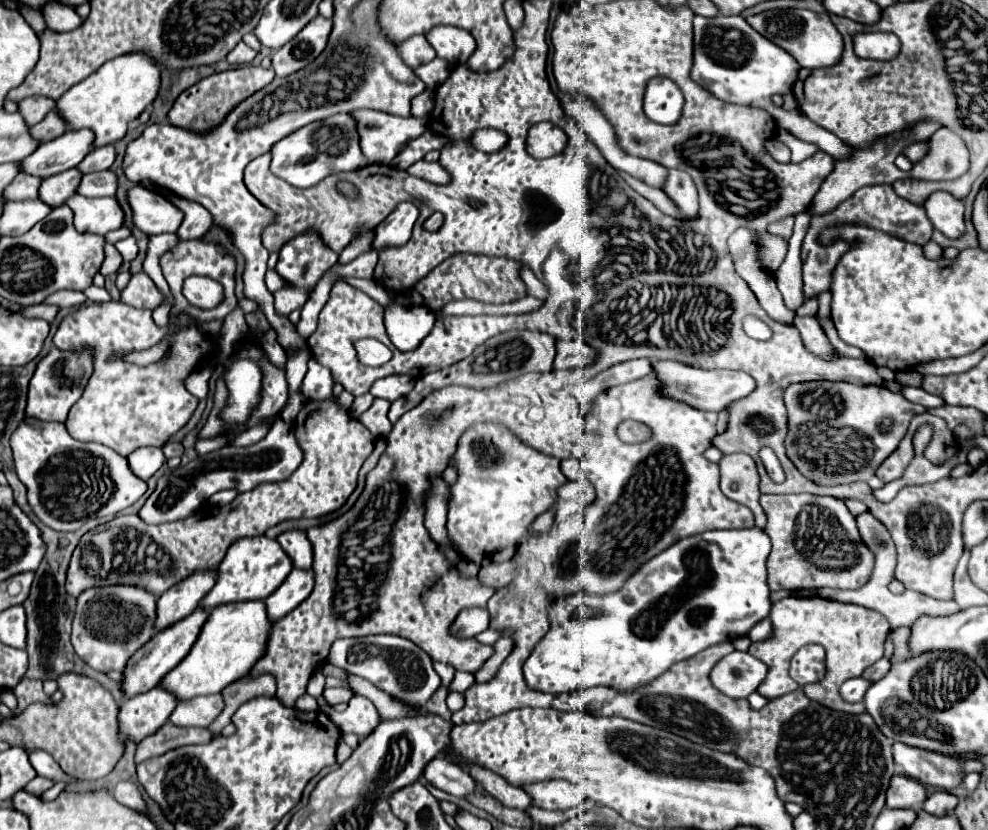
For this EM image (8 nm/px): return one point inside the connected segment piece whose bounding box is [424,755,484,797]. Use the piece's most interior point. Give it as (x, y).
(441, 773)

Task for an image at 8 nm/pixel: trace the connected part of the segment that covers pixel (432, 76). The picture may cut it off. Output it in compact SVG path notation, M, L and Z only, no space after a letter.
M436 57L430 63L416 67L414 73L428 85L428 89L438 89L450 77L450 63Z

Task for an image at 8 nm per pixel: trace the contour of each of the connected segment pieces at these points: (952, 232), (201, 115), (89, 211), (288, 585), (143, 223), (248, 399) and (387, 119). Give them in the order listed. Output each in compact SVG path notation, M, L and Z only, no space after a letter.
M934 191L924 203L928 219L946 237L956 239L964 233L964 203L948 191Z
M254 67L254 69L230 69L230 71L222 71L216 73L212 77L206 77L202 81L198 81L196 85L192 85L190 89L186 89L174 103L174 107L168 113L168 121L172 125L180 125L180 127L188 127L188 129L196 129L196 131L204 131L204 129L212 129L216 125L220 125L220 119L226 117L228 109L236 107L240 101L244 101L246 97L250 97L252 93L256 93L258 89L262 89L264 85L268 85L274 79L274 69L264 69L264 67Z
M72 195L66 203L74 211L74 227L80 233L106 235L124 223L124 213L114 197L88 199L82 195Z
M294 569L290 577L272 593L272 597L266 597L266 613L268 619L274 623L288 615L292 609L296 609L312 591L314 587L314 573L312 571L300 571Z
M136 185L128 189L126 197L134 225L147 235L176 232L184 219L184 213L176 205L150 189Z
M240 359L228 363L226 385L230 391L228 407L222 411L226 423L244 423L260 399L262 373L254 361Z
M360 109L350 113L360 135L360 149L368 163L390 163L400 147L426 131L426 121Z

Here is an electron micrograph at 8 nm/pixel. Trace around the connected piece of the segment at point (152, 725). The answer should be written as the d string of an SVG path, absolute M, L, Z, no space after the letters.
M160 687L150 689L148 693L126 699L120 705L118 713L118 729L120 739L140 743L144 737L156 733L170 717L176 707L176 697L166 693Z

